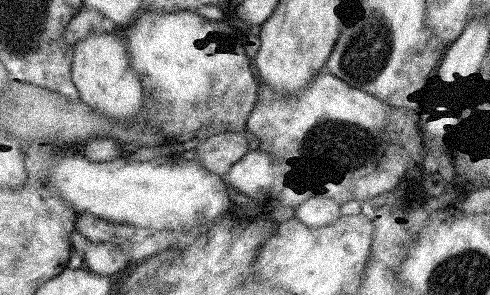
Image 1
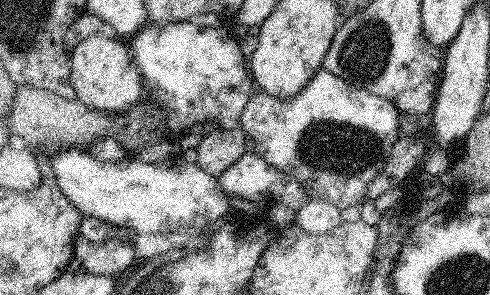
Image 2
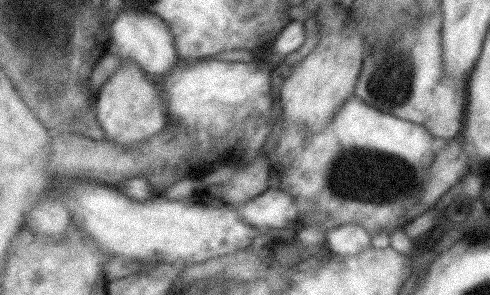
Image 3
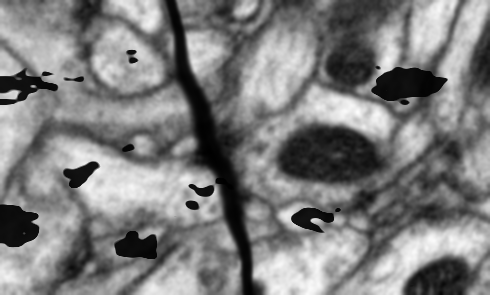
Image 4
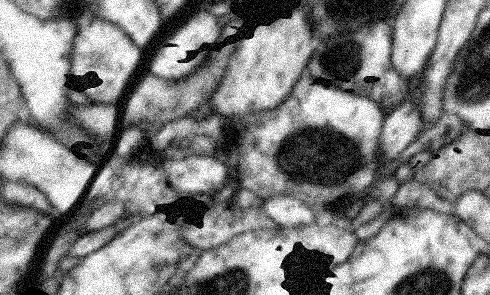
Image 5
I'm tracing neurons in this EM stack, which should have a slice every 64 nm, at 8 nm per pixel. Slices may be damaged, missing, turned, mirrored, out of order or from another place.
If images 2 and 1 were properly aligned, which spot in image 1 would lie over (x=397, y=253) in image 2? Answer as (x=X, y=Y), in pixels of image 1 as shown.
(x=398, y=247)

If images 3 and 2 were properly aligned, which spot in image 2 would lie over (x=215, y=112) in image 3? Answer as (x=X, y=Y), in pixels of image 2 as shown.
(x=191, y=80)

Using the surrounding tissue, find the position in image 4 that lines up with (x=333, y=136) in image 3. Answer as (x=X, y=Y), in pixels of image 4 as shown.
(x=292, y=114)

